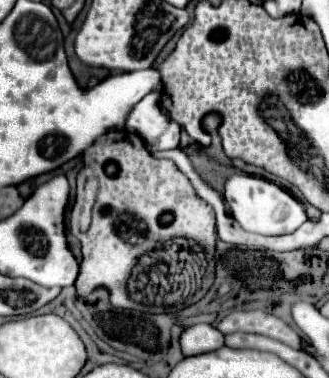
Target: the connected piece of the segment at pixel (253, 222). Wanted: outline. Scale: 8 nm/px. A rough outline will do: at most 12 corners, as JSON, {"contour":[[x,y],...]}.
{"contour":[[231,175],[223,195],[245,231],[285,235],[303,205],[271,181]]}

